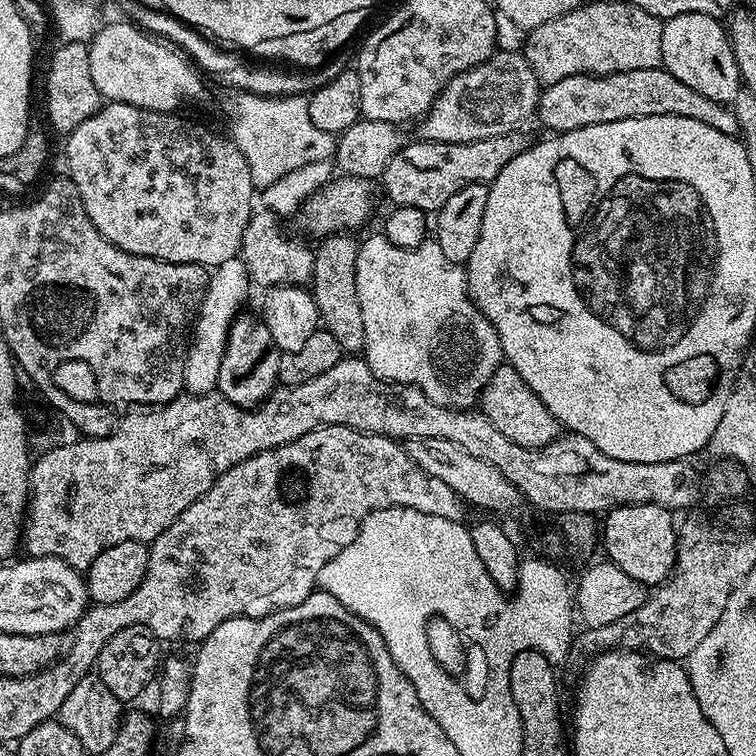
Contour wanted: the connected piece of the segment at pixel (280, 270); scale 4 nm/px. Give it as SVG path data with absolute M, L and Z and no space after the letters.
M267 210L253 211L250 222L246 222L246 230L242 234L239 259L244 261L248 271L248 279L253 285L261 284L261 289L267 290L277 284L294 284L304 286L309 283L314 274L315 251L311 247L291 240L280 229L281 217Z

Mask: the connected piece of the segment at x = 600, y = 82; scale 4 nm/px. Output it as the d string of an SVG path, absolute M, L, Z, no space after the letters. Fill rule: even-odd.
M663 66L611 72L605 76L574 74L570 78L562 78L562 82L549 84L541 91L538 120L539 116L552 134L602 122L622 122L626 118L681 116L694 118L694 122L706 122L706 126L714 126L714 130L722 130L722 134L727 136L740 136L740 123L729 105L714 102L714 98L706 98L706 94L698 94L698 90L686 86L686 82L678 82L678 78Z

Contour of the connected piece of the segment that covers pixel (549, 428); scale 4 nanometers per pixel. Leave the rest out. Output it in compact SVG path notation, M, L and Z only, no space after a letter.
M507 362L501 364L490 382L486 382L480 392L478 408L487 420L494 422L498 434L506 434L506 438L510 438L510 442L518 442L518 446L545 448L562 432L562 425L554 418L554 414L542 406L542 398L538 398L538 394L534 394L534 390L522 382L522 374L518 374L518 370L514 370Z

